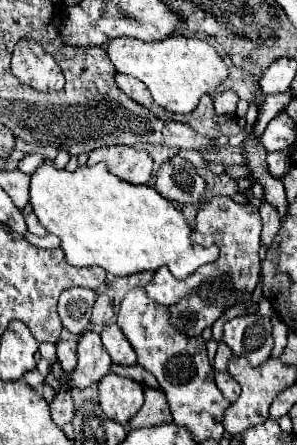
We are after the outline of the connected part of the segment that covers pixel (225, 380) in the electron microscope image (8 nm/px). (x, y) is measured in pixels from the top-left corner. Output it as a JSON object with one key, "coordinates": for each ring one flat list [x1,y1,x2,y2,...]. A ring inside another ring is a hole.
{"coordinates":[[215,372,215,380,221,392,229,398,229,402,235,402,239,398,239,384,227,372]]}

